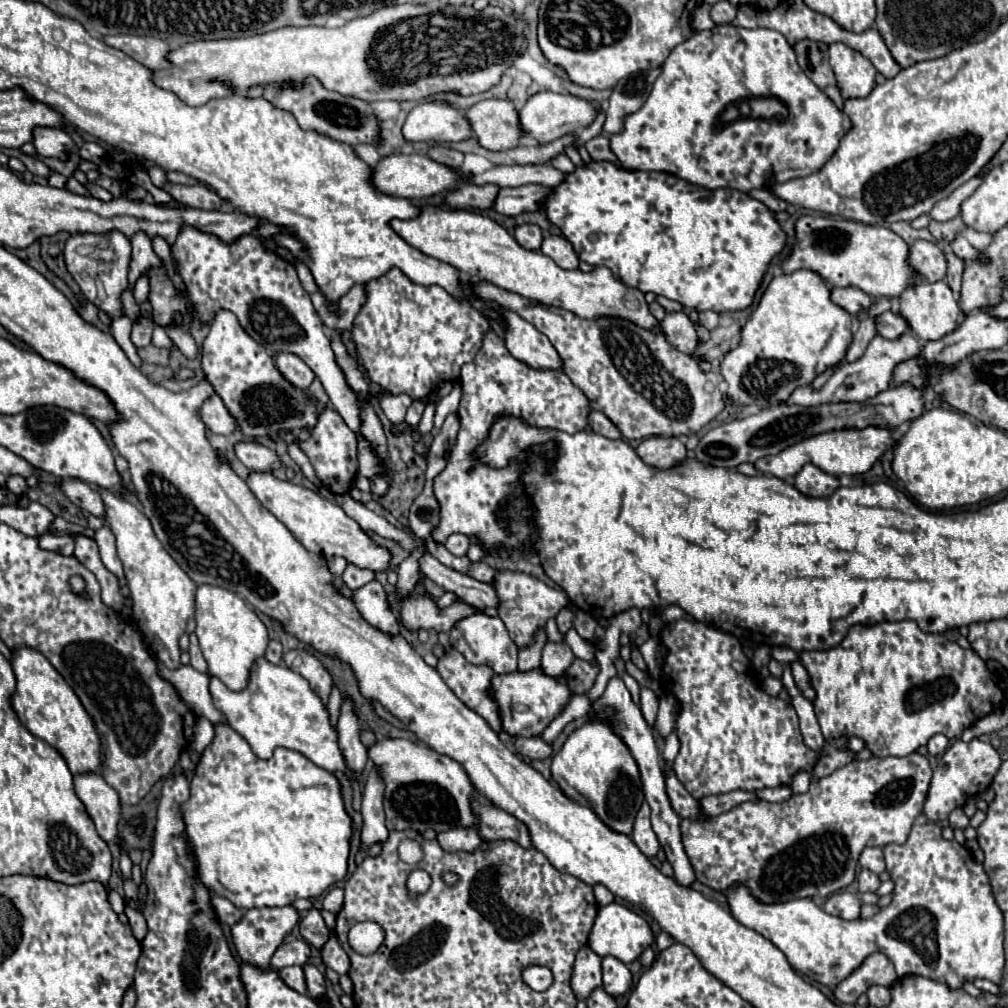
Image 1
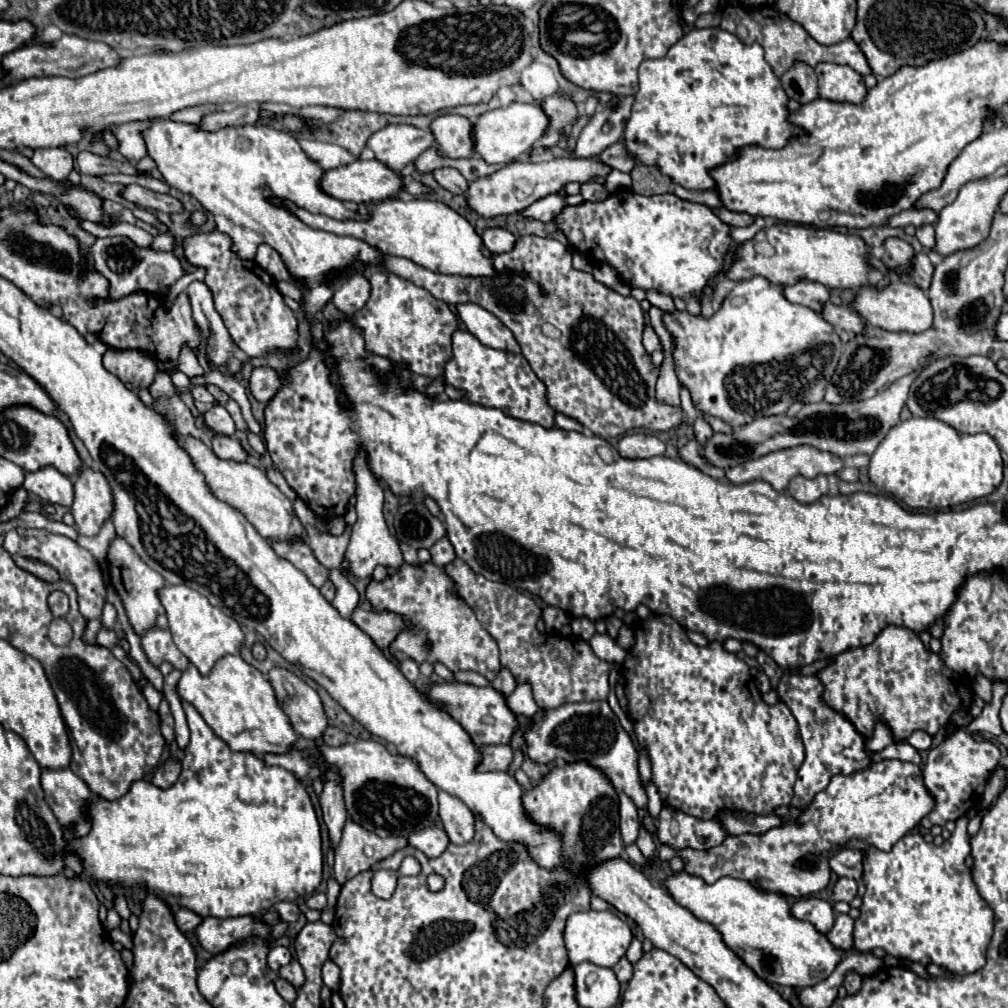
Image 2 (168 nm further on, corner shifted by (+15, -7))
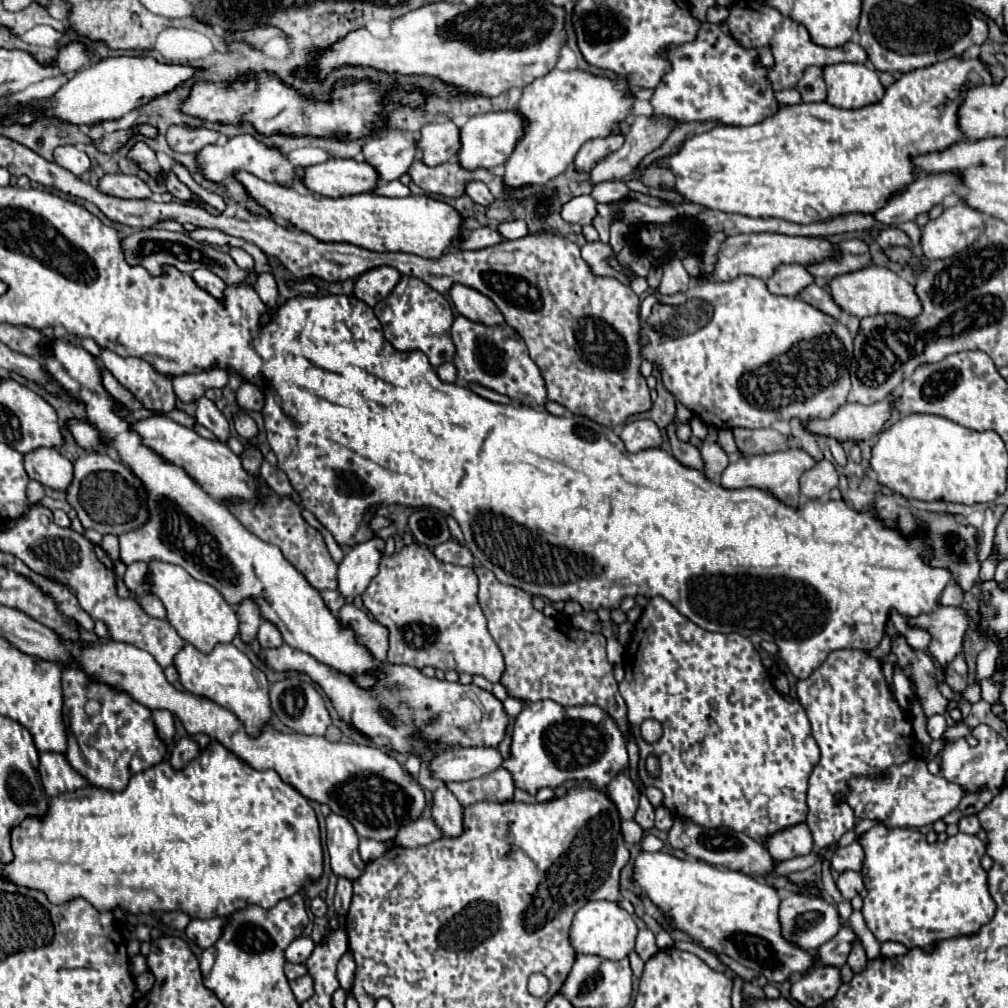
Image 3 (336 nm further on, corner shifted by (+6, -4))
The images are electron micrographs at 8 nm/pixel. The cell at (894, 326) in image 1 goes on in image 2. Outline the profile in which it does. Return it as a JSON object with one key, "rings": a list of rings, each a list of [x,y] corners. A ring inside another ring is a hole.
{"rings":[[[824,302],[822,310],[820,310],[820,316],[830,322],[834,328],[842,328],[846,332],[864,332],[864,320],[854,312],[850,310],[848,306],[836,306],[832,302]]]}

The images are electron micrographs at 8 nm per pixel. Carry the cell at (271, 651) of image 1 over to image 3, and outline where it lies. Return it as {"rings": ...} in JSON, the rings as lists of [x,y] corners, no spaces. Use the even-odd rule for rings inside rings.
{"rings":[[[263,621],[261,623],[259,633],[257,633],[257,639],[261,643],[261,649],[271,649],[271,647],[281,647],[283,645],[283,639],[281,639],[279,629],[273,623],[269,623],[269,621]]]}

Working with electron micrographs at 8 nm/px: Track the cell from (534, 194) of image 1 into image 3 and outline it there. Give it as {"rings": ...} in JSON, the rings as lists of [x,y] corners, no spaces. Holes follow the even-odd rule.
{"rings":[[[579,195],[569,199],[565,205],[561,205],[561,217],[567,223],[577,223],[577,225],[589,225],[595,217],[595,199],[591,195]]]}

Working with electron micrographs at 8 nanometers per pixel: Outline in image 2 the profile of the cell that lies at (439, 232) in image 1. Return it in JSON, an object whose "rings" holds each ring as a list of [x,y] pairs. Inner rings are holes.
{"rings":[[[268,198],[268,202],[272,206],[286,208],[290,214],[294,214],[298,220],[302,220],[306,226],[314,230],[324,230],[338,236],[352,236],[352,238],[364,240],[372,248],[380,250],[382,254],[408,258],[432,272],[460,274],[460,276],[494,276],[496,274],[492,268],[490,254],[484,252],[482,240],[474,232],[474,228],[468,224],[468,220],[462,218],[458,212],[454,212],[450,206],[436,200],[392,198],[392,200],[374,202],[370,208],[368,220],[354,220],[354,218],[334,220],[330,216],[312,214],[304,208],[298,208],[290,200],[282,200],[282,198]]]}

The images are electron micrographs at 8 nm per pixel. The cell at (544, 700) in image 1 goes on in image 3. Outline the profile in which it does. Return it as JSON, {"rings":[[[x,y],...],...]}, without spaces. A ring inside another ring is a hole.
{"rings":[[[281,645],[277,649],[263,649],[261,659],[267,661],[267,665],[275,671],[303,671],[307,673],[315,683],[321,685],[321,689],[327,693],[339,715],[357,731],[363,735],[369,735],[371,741],[377,747],[391,747],[399,753],[409,753],[413,749],[423,747],[423,741],[417,741],[413,733],[419,729],[425,739],[435,739],[441,745],[461,745],[461,747],[497,747],[507,731],[509,717],[503,709],[503,703],[489,691],[469,683],[451,683],[447,679],[437,677],[425,677],[419,669],[413,669],[409,665],[381,665],[381,671],[377,673],[377,685],[371,691],[359,689],[347,675],[315,661],[311,655],[293,649],[289,645]],[[459,699],[473,699],[477,703],[479,713],[475,711],[467,713],[471,717],[465,717],[465,709],[459,707]]]}

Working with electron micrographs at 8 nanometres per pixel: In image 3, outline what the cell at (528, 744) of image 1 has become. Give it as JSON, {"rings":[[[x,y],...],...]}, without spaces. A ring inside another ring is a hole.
{"rings":[[[453,747],[429,763],[433,777],[445,783],[469,781],[503,767],[503,755],[493,747]]]}

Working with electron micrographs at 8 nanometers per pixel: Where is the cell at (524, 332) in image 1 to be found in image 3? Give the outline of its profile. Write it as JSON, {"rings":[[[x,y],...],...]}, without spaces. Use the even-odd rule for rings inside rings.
{"rings":[[[453,285],[449,299],[457,313],[469,317],[469,321],[481,321],[483,325],[505,325],[505,319],[501,317],[501,311],[493,305],[493,301],[471,287]]]}

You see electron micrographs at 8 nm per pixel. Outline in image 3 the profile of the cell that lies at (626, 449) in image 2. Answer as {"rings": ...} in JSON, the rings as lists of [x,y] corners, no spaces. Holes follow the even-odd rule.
{"rings":[[[639,419],[633,423],[627,423],[621,431],[621,441],[625,443],[627,451],[637,453],[649,447],[661,447],[663,443],[663,435],[661,429],[649,421],[649,419]]]}

